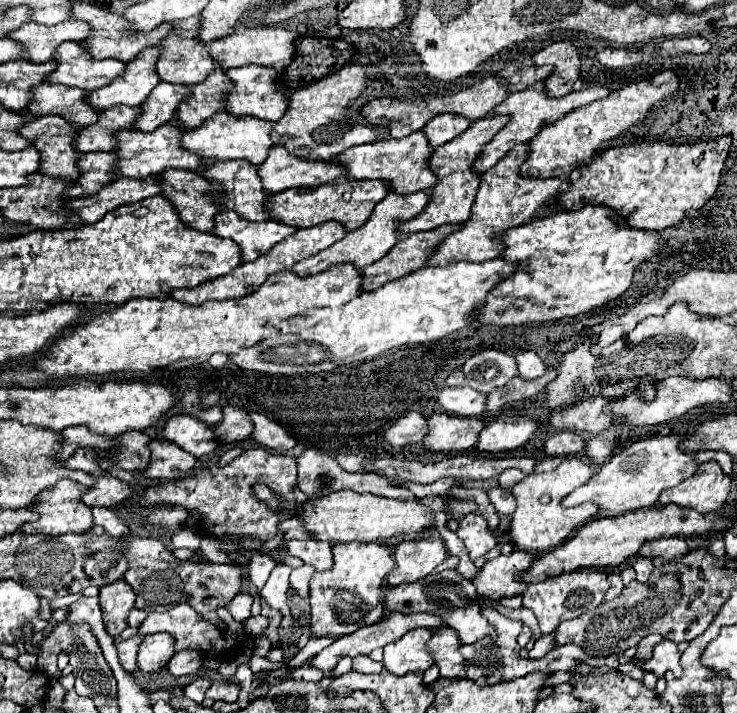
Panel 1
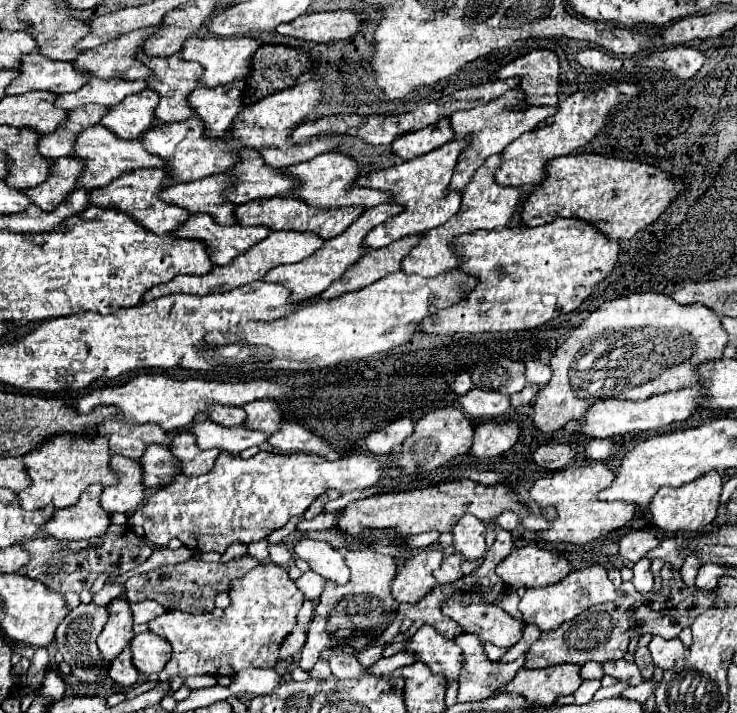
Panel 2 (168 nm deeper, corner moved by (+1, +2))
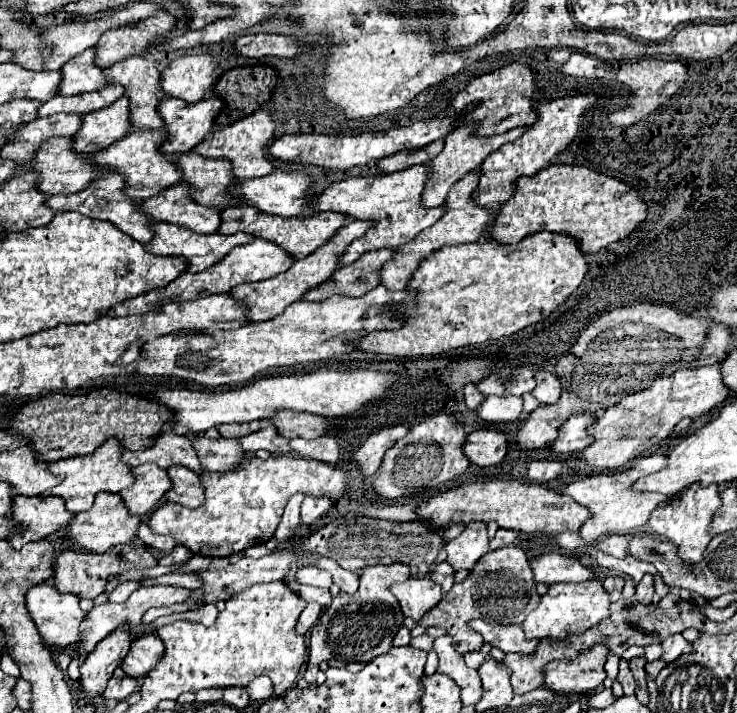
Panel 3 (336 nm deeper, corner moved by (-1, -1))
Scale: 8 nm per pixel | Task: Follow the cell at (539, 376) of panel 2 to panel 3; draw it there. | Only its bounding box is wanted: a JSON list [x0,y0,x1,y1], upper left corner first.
[533,371,561,405]

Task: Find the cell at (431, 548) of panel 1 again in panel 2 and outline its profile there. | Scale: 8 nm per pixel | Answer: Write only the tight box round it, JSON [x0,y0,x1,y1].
[391,548,443,604]

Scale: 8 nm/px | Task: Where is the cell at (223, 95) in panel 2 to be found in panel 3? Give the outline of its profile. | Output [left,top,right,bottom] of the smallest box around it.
[159,97,223,155]

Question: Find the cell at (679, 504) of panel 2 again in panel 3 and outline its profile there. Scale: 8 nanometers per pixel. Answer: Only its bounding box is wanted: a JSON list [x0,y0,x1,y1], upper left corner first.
[649,485,721,565]

